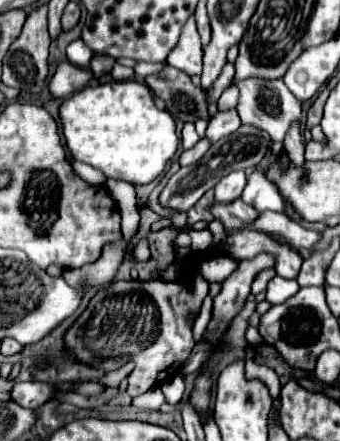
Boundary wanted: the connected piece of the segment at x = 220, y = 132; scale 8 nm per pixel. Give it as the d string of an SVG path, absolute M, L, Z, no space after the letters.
M218 111L210 123L208 123L208 129L206 129L206 139L210 143L216 143L220 141L222 137L228 137L230 133L234 133L238 127L240 127L240 117L236 111Z

